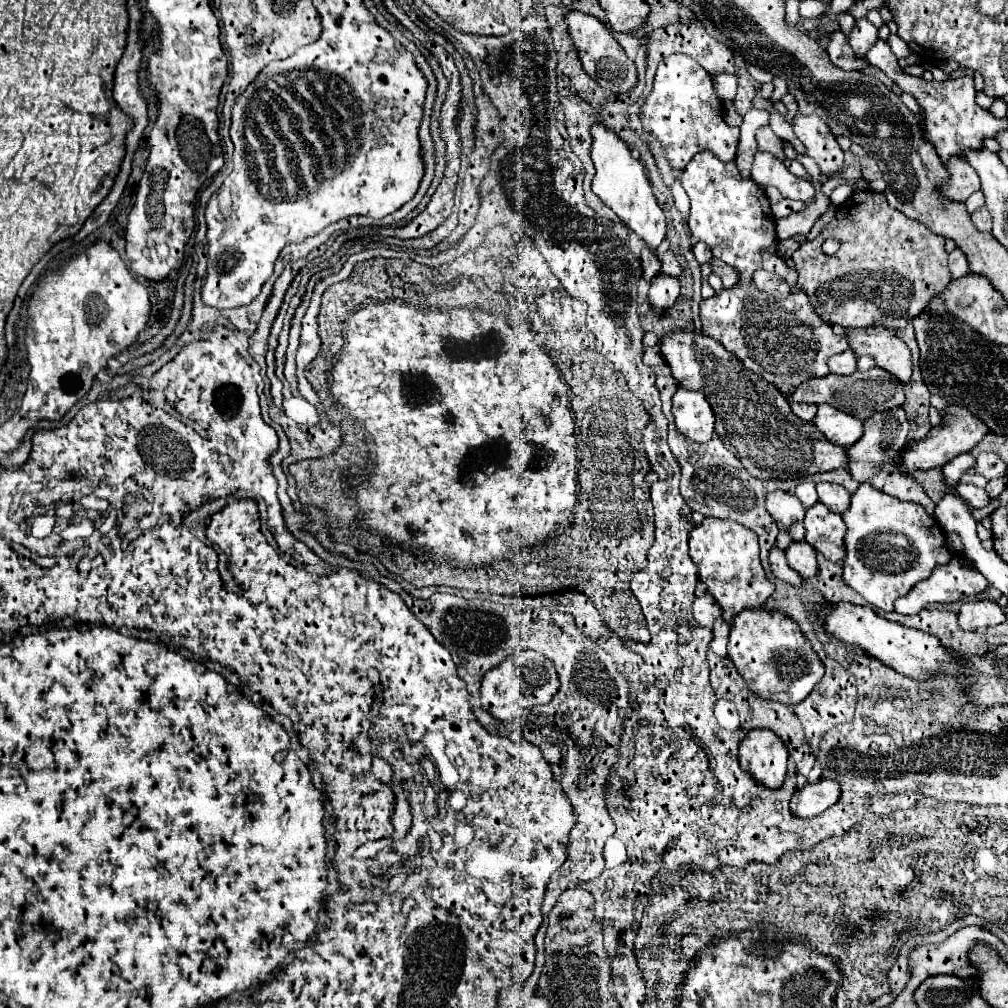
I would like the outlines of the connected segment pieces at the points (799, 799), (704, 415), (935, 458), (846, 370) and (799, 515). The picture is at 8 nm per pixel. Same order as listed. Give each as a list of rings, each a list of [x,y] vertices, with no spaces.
[[[820,778],[814,784],[806,784],[796,790],[790,800],[790,810],[798,818],[814,818],[816,814],[828,810],[840,798],[840,784],[836,780]]]
[[[678,388],[672,402],[672,414],[680,434],[694,442],[708,442],[714,436],[714,412],[702,392]]]
[[[950,406],[948,414],[942,418],[940,428],[932,428],[924,440],[910,442],[904,446],[902,456],[900,456],[900,472],[902,474],[912,474],[916,470],[932,470],[932,468],[942,468],[946,462],[950,462],[954,456],[972,450],[984,436],[988,434],[988,428],[982,424],[980,418],[968,414],[966,408],[960,406]]]
[[[852,350],[836,354],[828,360],[828,366],[832,374],[852,374],[856,370],[856,354]]]
[[[776,490],[766,496],[766,510],[772,514],[776,522],[786,526],[804,520],[806,514],[806,508],[800,504],[800,500],[796,500],[792,492],[782,492],[782,490]]]

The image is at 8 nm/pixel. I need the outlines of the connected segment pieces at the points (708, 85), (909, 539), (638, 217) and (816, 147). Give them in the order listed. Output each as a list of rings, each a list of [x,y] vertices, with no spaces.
[[[672,54],[660,62],[652,94],[642,108],[642,124],[664,144],[666,158],[678,172],[702,150],[710,150],[724,162],[736,158],[740,130],[724,122],[712,76],[686,54]]]
[[[866,482],[852,494],[850,508],[842,518],[848,526],[842,578],[870,604],[886,612],[894,608],[896,598],[908,594],[920,580],[926,580],[938,564],[952,560],[942,526],[920,504],[882,494]]]
[[[596,120],[592,124],[590,134],[592,134],[590,158],[596,168],[596,174],[592,180],[592,192],[608,208],[612,208],[616,212],[616,216],[632,232],[636,232],[640,238],[644,238],[650,250],[656,250],[666,236],[666,216],[652,194],[652,186],[646,176],[644,164],[632,156],[632,148],[616,132],[612,132],[602,120]]]
[[[796,114],[792,128],[798,140],[806,144],[808,156],[812,156],[818,162],[822,174],[834,176],[834,172],[842,170],[842,164],[844,164],[842,148],[838,146],[826,122],[820,120],[820,116]]]

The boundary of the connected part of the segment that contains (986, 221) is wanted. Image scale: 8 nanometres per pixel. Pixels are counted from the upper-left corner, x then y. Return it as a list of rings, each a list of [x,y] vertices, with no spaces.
[[[978,208],[976,212],[972,212],[972,222],[982,232],[990,232],[992,230],[992,218],[990,218],[990,212],[986,208]]]

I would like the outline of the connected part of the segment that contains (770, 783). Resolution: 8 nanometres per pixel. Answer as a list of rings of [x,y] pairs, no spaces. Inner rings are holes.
[[[750,730],[740,742],[740,766],[768,788],[780,788],[786,778],[788,750],[770,730]]]

